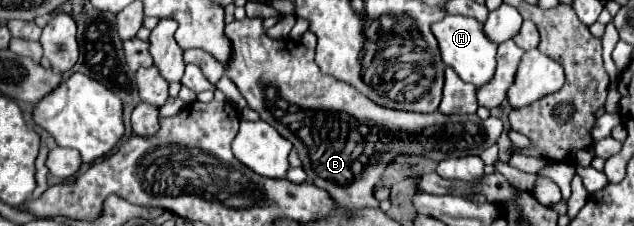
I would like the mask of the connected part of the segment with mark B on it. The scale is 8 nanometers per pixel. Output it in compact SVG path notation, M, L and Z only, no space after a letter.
M245 18L241 22L235 20L225 26L225 34L231 36L233 44L233 58L225 74L235 82L235 86L247 100L249 108L257 110L261 120L269 122L281 136L285 136L297 148L309 182L327 190L331 198L335 198L335 204L339 208L379 208L379 200L375 200L373 196L373 186L379 182L383 168L397 154L415 154L433 160L459 158L471 154L479 156L485 148L493 146L499 134L503 132L503 122L493 116L481 120L477 114L419 114L379 106L347 82L323 74L313 60L315 50L309 50L301 42L293 40L271 40L265 34L261 22L261 18Z

